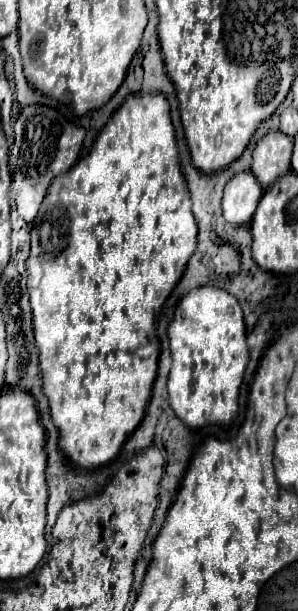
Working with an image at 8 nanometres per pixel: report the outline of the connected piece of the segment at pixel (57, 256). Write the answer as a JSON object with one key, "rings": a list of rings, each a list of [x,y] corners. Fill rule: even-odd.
{"rings":[[[132,94],[124,100],[122,108],[118,108],[112,114],[112,120],[106,122],[102,132],[98,134],[90,154],[86,154],[82,160],[78,160],[64,176],[58,176],[52,180],[48,188],[48,196],[44,198],[44,204],[40,206],[40,212],[34,220],[32,228],[32,250],[26,260],[26,272],[28,272],[28,292],[30,292],[30,306],[32,306],[32,326],[34,326],[34,338],[36,348],[40,354],[40,370],[42,370],[42,390],[46,398],[50,400],[50,412],[56,428],[60,430],[60,450],[82,470],[98,468],[102,464],[108,464],[124,444],[124,440],[134,432],[134,428],[140,424],[150,394],[152,384],[156,378],[156,364],[160,354],[160,344],[156,336],[156,324],[154,324],[154,312],[162,308],[166,298],[170,296],[172,288],[180,280],[188,260],[196,252],[196,222],[192,214],[192,200],[188,196],[188,186],[180,170],[178,160],[178,146],[174,138],[174,126],[170,120],[170,106],[162,94]]]}

